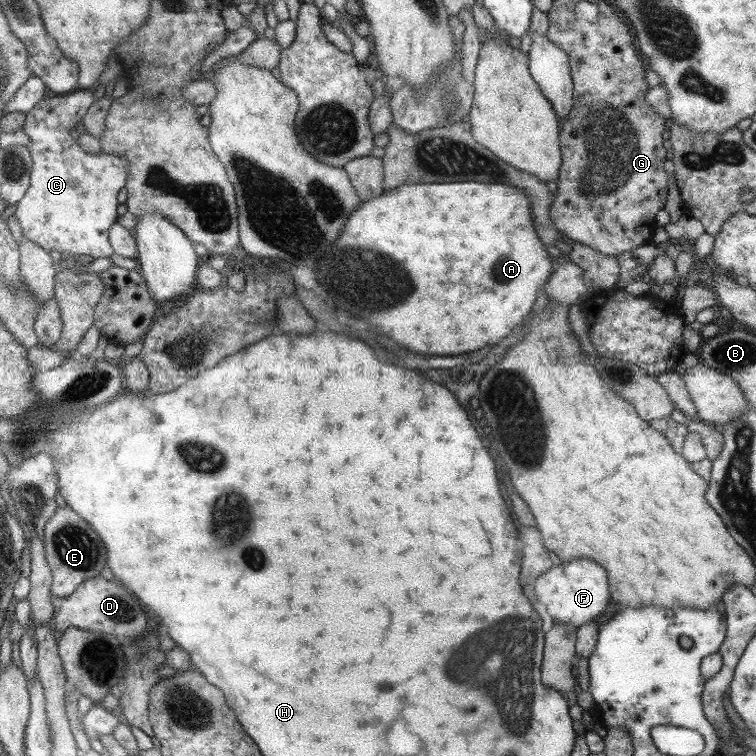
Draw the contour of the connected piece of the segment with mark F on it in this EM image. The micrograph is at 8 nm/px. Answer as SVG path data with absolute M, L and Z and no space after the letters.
M574 559L569 564L562 563L553 566L551 570L540 573L536 582L532 584L533 596L546 605L553 620L560 625L572 625L576 628L590 623L605 612L606 600L610 598L608 590L608 574L606 568L596 563L594 559Z

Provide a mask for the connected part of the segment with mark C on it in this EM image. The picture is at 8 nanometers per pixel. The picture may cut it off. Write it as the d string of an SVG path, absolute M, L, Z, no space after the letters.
M85 89L42 99L30 112L27 112L22 125L23 131L30 138L28 149L30 149L33 166L31 186L17 202L14 214L20 224L23 237L56 257L86 254L96 259L113 254L110 230L118 218L116 196L125 187L124 184L127 184L128 161L120 155L110 153L105 153L103 157L92 155L78 146L78 142L72 138L70 130L83 120L83 116L93 105L92 102L94 102L94 92Z

